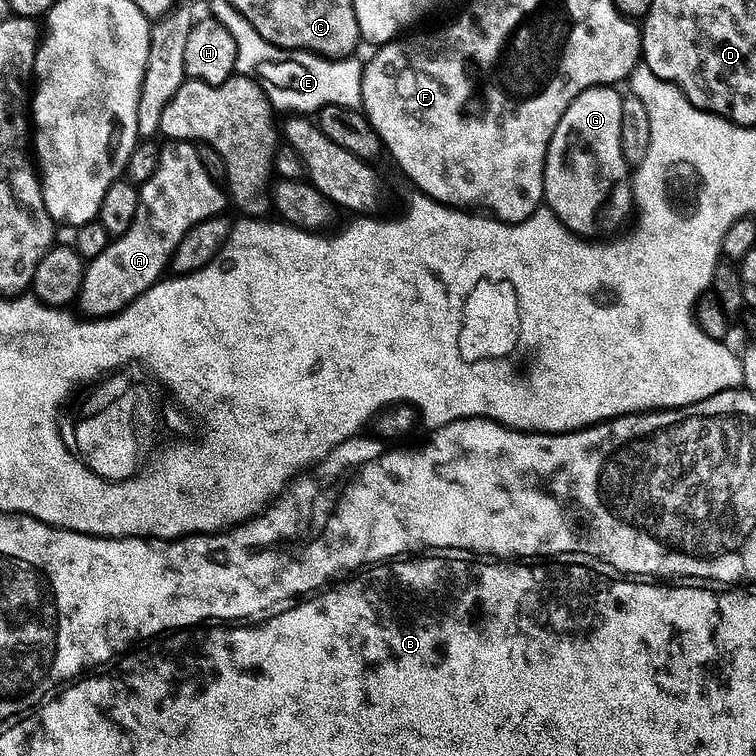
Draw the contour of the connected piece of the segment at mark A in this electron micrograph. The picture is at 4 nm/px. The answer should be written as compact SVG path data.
M165 143L160 150L154 178L140 188L138 218L134 218L134 226L130 226L126 234L115 237L108 249L85 267L79 311L88 318L116 316L124 312L142 294L165 279L174 250L182 246L182 238L186 238L198 222L225 215L224 200L226 204L225 189L206 174L200 148L195 143Z

